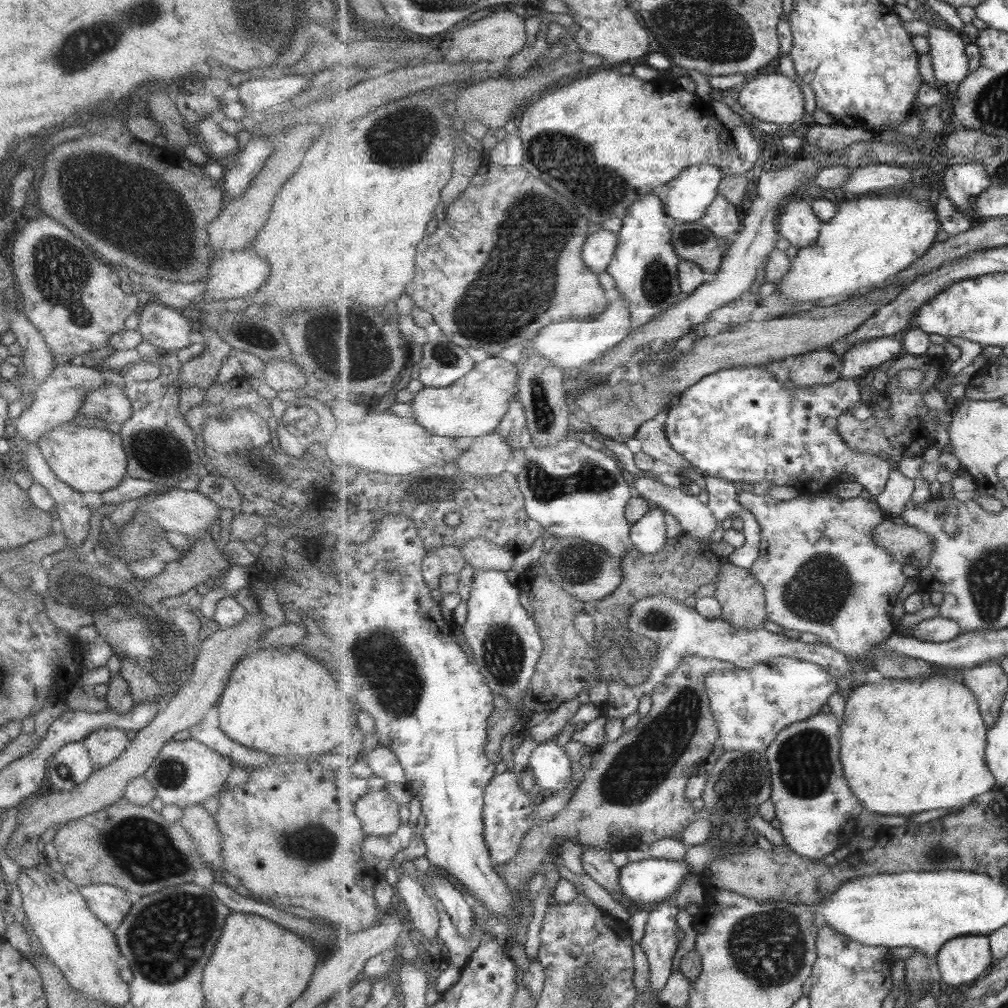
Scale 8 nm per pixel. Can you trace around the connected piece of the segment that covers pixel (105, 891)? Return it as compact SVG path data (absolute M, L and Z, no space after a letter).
M89 884L78 889L87 908L109 928L123 920L133 903L130 894L109 884Z

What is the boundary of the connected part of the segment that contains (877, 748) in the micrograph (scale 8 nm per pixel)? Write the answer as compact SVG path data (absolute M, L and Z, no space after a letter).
M939 670L931 677L919 677L916 679L881 679L876 683L867 683L863 686L853 688L846 700L843 723L841 724L841 744L843 771L846 772L847 781L855 795L859 797L865 806L865 811L887 816L914 816L920 812L929 810L958 808L961 805L971 805L978 796L997 789L994 773L987 765L987 723L983 718L982 709L975 693L971 691L963 680L959 683L953 679L951 671Z

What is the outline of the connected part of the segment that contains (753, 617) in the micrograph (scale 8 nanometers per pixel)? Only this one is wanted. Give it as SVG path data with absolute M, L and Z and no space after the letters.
M723 559L721 571L714 580L714 584L716 586L715 596L719 599L723 612L723 620L735 625L738 629L741 627L759 629L765 626L769 618L766 612L766 590L750 569L735 566Z

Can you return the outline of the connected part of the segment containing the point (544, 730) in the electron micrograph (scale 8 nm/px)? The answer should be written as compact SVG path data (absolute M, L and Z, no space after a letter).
M577 698L567 700L567 702L561 704L554 712L547 713L541 717L538 724L528 730L531 738L535 742L541 743L555 738L565 728L565 724L577 714L579 708L581 708L581 703L578 702Z

